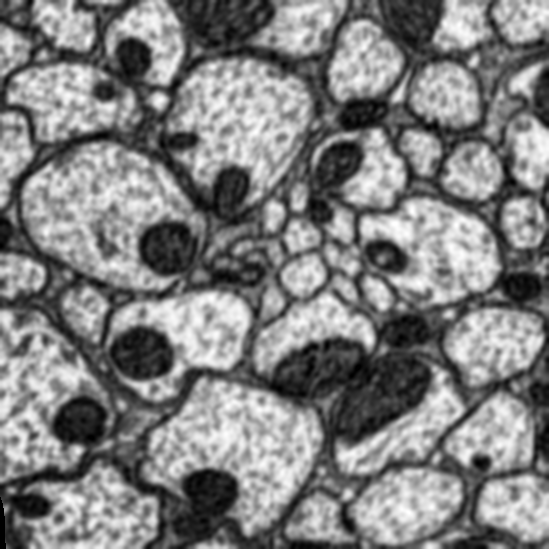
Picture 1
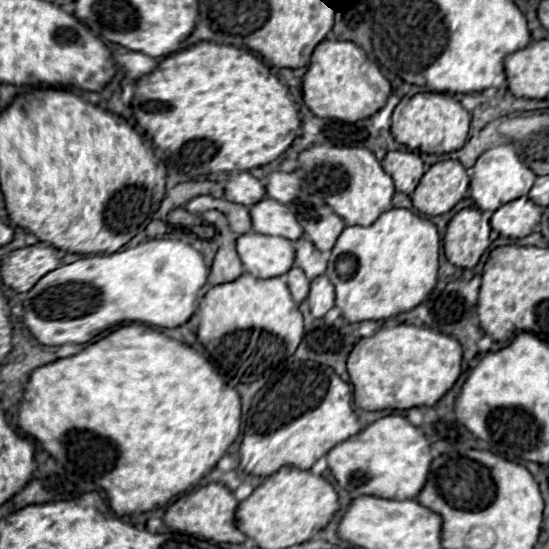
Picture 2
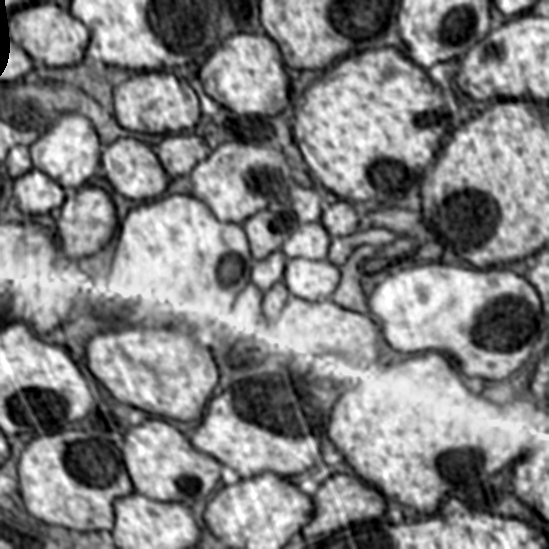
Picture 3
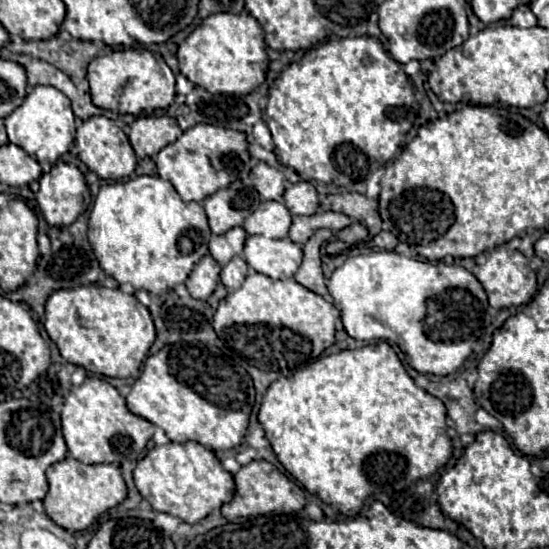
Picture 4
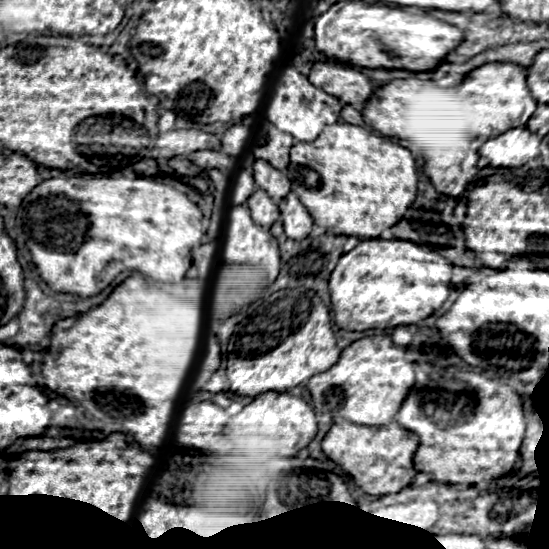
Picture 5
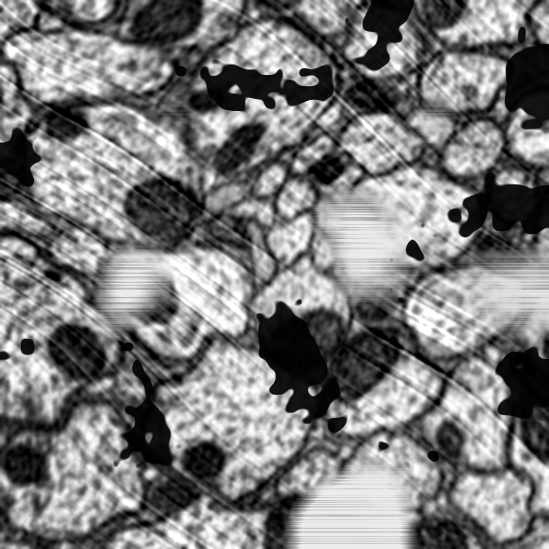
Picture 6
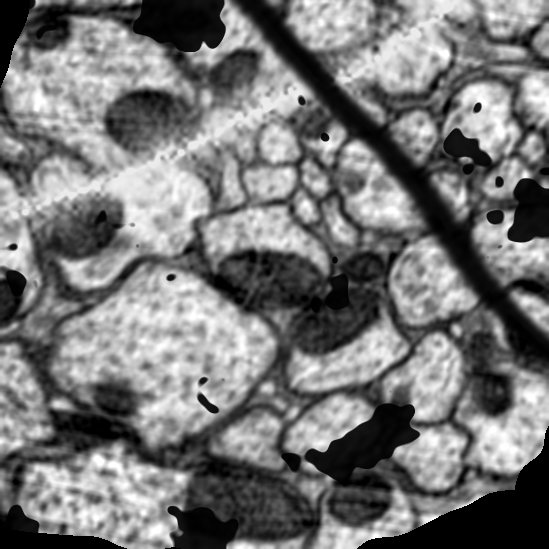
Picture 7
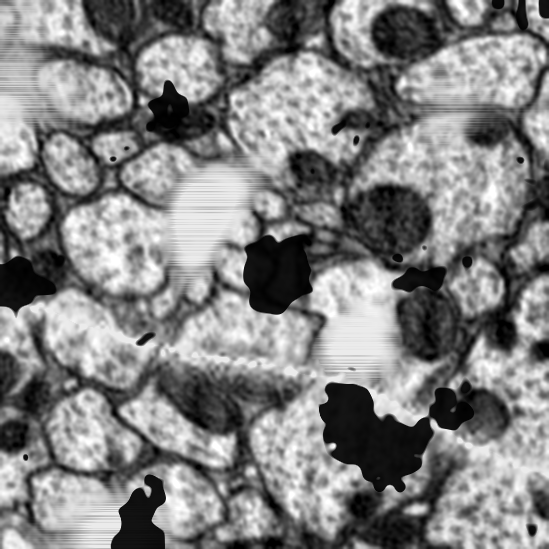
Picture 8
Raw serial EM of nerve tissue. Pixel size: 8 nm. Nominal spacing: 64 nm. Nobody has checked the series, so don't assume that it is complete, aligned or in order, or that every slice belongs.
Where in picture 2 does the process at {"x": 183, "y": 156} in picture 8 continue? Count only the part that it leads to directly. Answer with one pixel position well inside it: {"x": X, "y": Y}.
{"x": 353, "y": 184}

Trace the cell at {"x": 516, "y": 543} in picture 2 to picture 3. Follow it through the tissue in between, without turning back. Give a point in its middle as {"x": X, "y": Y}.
{"x": 77, "y": 464}

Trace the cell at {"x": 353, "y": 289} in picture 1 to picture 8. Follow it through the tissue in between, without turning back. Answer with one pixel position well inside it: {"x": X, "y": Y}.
{"x": 199, "y": 289}

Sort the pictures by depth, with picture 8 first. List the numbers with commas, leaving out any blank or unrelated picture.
8, 7, 6, 5, 4, 3, 2, 1

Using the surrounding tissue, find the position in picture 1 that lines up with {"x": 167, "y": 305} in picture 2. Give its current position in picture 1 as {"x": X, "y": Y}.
{"x": 222, "y": 352}

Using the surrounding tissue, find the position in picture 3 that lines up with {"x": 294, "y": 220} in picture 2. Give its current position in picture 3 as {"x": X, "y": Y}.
{"x": 293, "y": 236}

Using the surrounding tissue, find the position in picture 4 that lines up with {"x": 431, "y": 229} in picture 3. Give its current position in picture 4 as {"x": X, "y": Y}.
{"x": 388, "y": 219}

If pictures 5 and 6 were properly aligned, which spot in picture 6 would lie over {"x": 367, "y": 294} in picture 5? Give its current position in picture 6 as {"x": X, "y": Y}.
{"x": 449, "y": 322}

